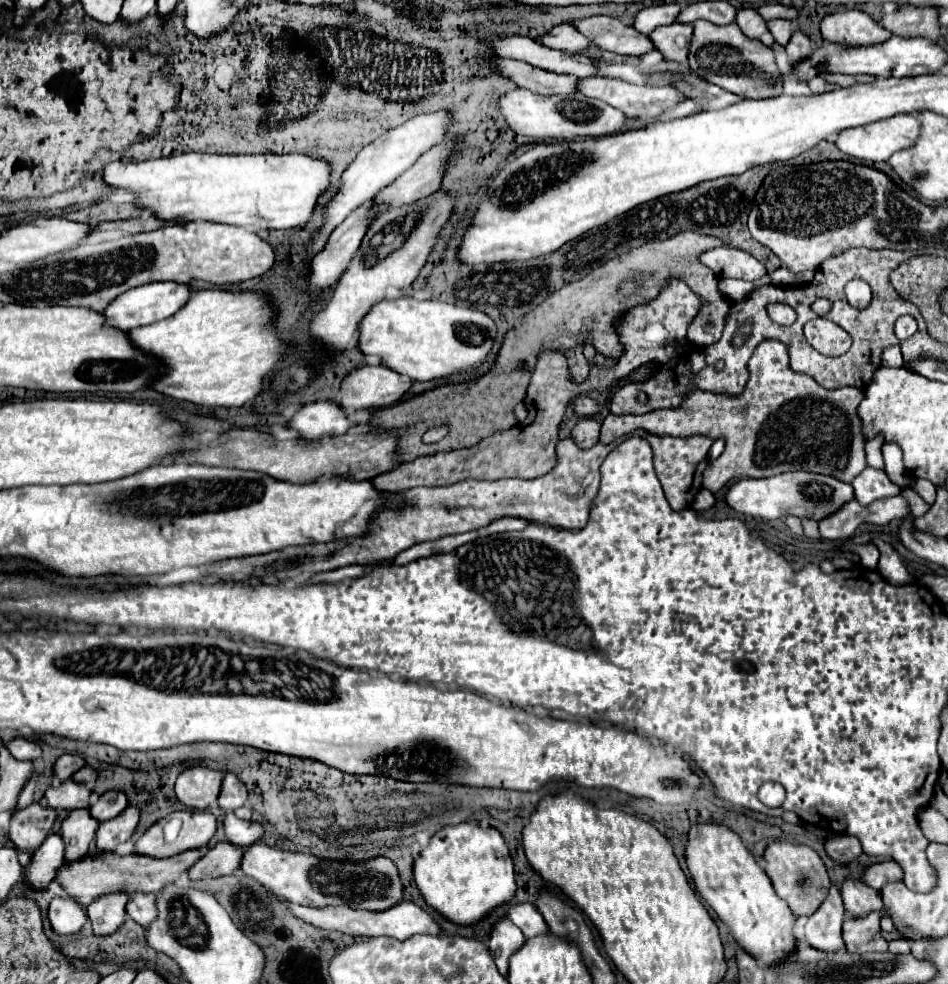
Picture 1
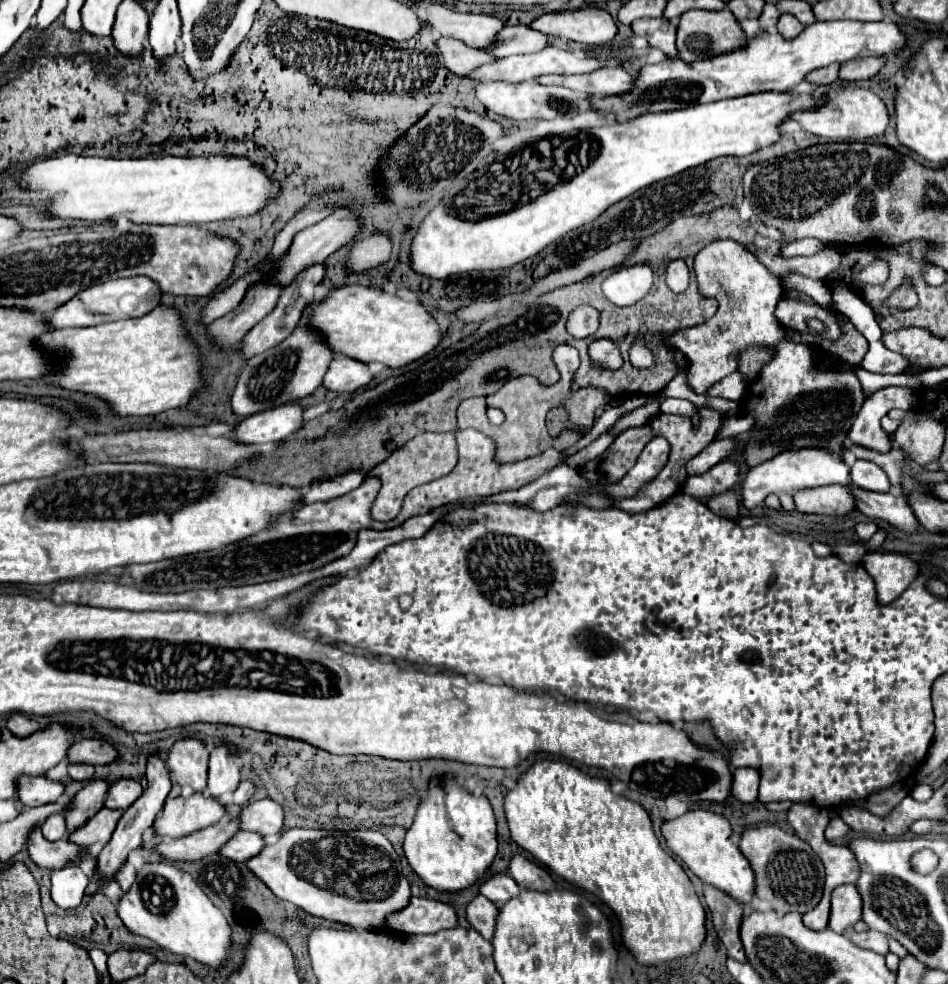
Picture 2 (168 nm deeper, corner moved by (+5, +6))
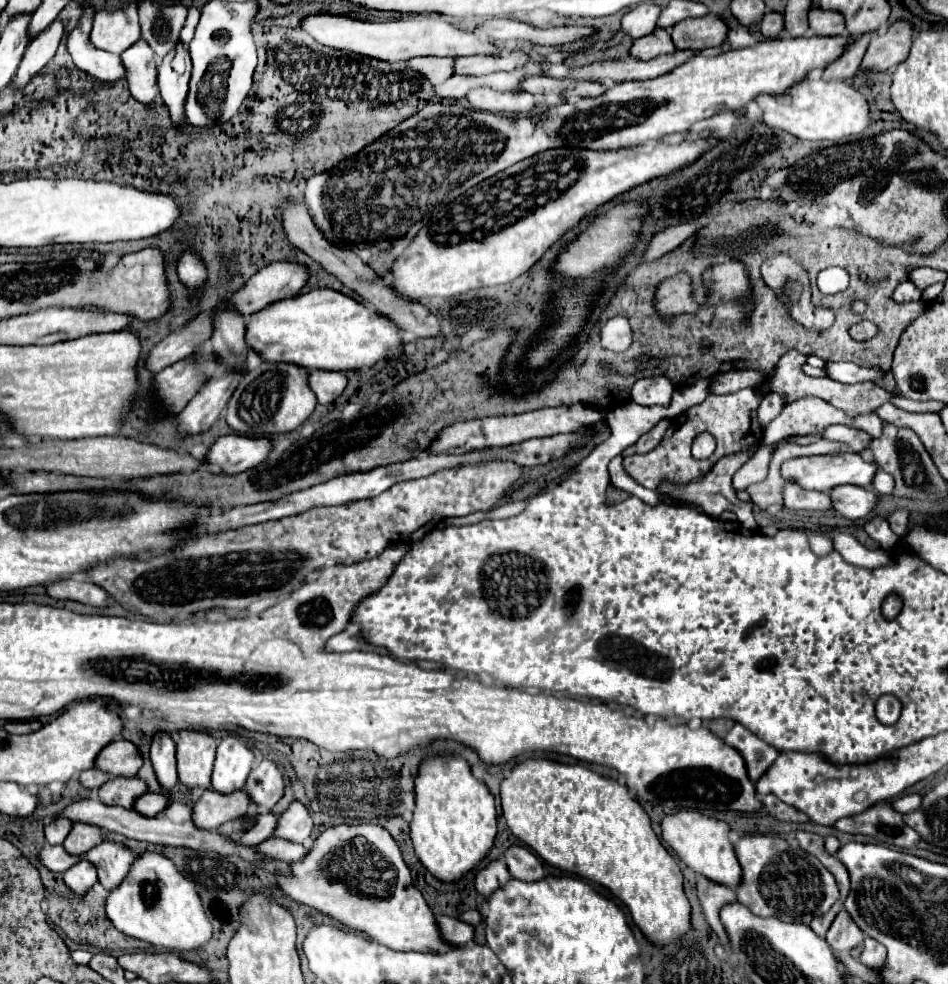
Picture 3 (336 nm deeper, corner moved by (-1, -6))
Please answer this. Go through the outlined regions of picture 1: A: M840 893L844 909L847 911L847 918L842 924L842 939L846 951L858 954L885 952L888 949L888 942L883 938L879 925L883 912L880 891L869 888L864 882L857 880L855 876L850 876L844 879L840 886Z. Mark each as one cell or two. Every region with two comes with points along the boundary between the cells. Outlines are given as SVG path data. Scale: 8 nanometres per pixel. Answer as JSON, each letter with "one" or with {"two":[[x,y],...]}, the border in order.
{"A":{"two":[[881,912],[871,911],[862,917],[847,917]]}}

